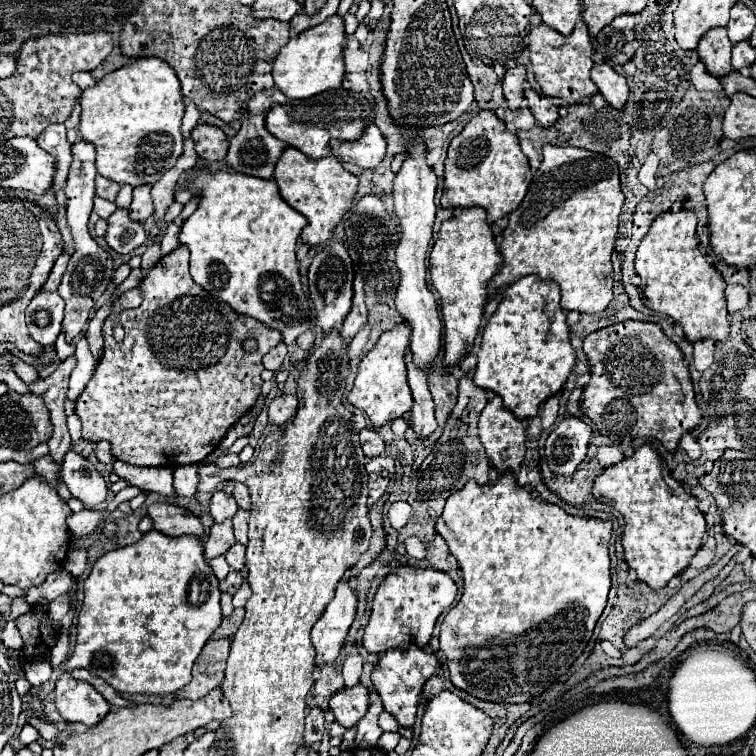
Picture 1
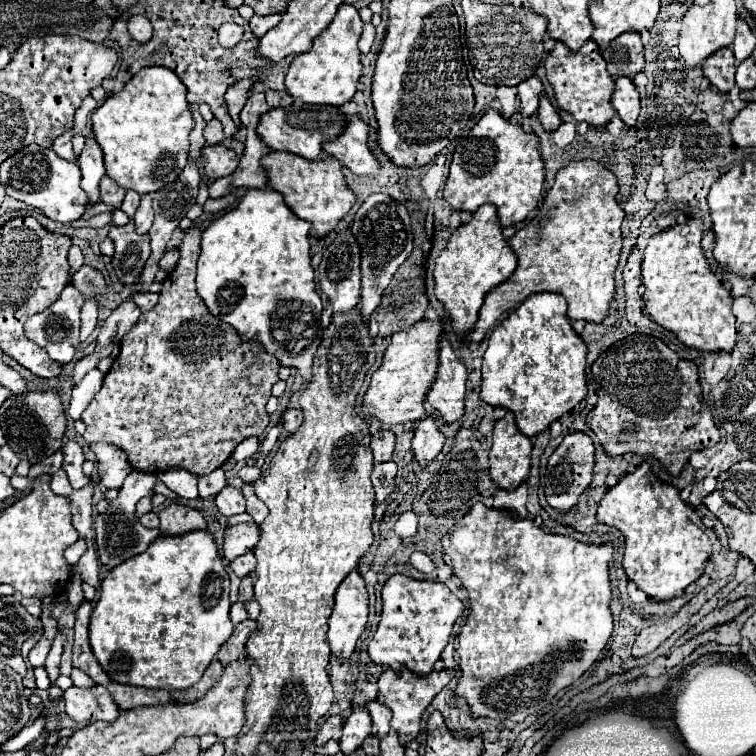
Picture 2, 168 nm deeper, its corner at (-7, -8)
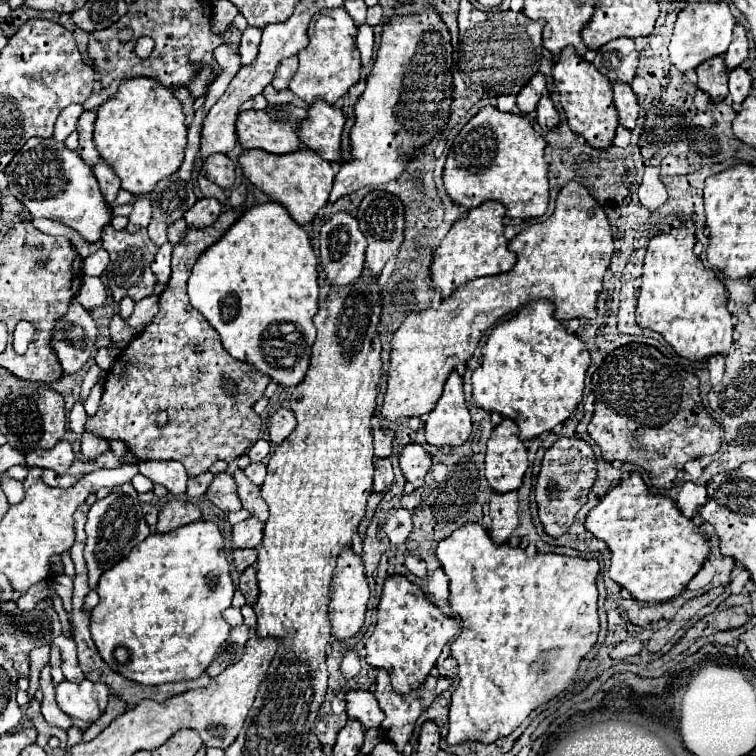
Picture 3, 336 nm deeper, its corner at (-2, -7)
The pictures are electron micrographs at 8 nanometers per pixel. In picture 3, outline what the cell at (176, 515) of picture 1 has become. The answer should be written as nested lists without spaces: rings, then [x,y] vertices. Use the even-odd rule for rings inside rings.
[[[167,501],[163,503],[159,511],[159,521],[157,521],[157,531],[159,533],[169,533],[181,525],[193,523],[201,519],[201,511],[197,505],[189,501]]]

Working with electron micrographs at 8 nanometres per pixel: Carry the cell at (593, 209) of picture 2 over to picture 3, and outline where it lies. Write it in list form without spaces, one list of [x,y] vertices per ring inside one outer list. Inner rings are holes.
[[[567,183],[555,201],[553,215],[543,221],[535,223],[527,229],[523,229],[511,243],[509,249],[517,253],[517,263],[511,271],[493,275],[493,277],[481,277],[475,281],[469,281],[461,285],[451,297],[443,299],[439,307],[429,307],[419,313],[411,313],[403,325],[395,331],[391,341],[391,365],[389,365],[389,379],[387,379],[387,391],[381,407],[381,415],[385,419],[399,419],[399,417],[421,417],[433,411],[435,403],[443,395],[443,387],[451,371],[457,369],[457,365],[465,365],[481,337],[495,327],[499,319],[505,315],[511,315],[525,307],[531,301],[547,299],[555,305],[553,317],[557,321],[567,319],[595,319],[595,303],[597,295],[603,287],[603,275],[609,267],[611,255],[613,255],[613,237],[611,237],[611,225],[603,211],[603,207],[589,195],[589,191],[579,183]]]

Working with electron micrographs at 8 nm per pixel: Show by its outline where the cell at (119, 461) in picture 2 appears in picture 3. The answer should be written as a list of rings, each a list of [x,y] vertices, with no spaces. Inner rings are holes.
[[[83,433],[83,441],[81,441],[81,453],[87,457],[87,459],[95,459],[99,457],[101,453],[105,453],[109,449],[109,443],[107,439],[103,437],[93,437],[91,433]]]

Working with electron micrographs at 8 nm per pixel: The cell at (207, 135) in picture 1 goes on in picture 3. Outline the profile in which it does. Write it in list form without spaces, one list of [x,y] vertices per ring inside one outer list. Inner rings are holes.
[[[211,155],[203,163],[201,173],[221,189],[231,189],[235,183],[235,163],[227,155]]]

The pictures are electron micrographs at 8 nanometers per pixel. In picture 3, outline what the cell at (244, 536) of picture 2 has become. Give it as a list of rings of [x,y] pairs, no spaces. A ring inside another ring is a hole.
[[[249,517],[247,521],[241,521],[233,525],[233,549],[247,549],[247,547],[259,547],[263,539],[265,523],[257,517]]]

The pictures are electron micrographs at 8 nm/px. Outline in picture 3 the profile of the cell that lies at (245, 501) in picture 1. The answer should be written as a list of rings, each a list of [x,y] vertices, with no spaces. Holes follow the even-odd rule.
[[[237,469],[233,473],[235,477],[235,483],[237,483],[237,495],[239,495],[239,501],[243,505],[243,509],[247,509],[251,515],[255,515],[257,519],[261,521],[267,521],[269,517],[269,507],[265,503],[265,499],[261,497],[261,491],[257,485],[253,485],[247,475],[243,473],[243,469]]]

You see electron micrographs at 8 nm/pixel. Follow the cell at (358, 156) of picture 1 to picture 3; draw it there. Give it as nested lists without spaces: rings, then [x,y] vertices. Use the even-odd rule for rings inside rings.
[[[317,99],[307,107],[307,119],[301,121],[297,137],[321,159],[333,163],[341,159],[341,131],[345,117],[339,109]]]

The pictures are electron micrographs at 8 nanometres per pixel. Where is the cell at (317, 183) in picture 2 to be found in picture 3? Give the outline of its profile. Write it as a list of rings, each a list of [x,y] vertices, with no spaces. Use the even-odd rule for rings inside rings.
[[[301,147],[299,151],[287,153],[287,155],[273,155],[261,149],[249,149],[239,155],[239,165],[243,169],[243,175],[257,189],[267,193],[271,201],[283,205],[299,225],[313,221],[317,211],[327,203],[333,177],[335,177],[331,163],[323,161],[321,157],[317,157],[313,151],[305,147]]]

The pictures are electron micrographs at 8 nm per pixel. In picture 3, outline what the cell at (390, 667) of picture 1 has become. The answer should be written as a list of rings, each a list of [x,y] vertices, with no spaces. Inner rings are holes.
[[[379,669],[377,679],[375,679],[375,697],[377,697],[377,701],[379,701],[379,705],[381,705],[383,713],[385,713],[385,719],[383,719],[383,723],[381,723],[381,731],[383,731],[383,735],[385,735],[389,741],[393,741],[393,743],[397,745],[397,751],[399,751],[399,753],[403,751],[403,747],[407,745],[407,741],[411,739],[411,733],[413,733],[413,727],[415,727],[417,717],[433,703],[433,699],[435,699],[437,695],[441,695],[443,691],[447,691],[449,685],[451,685],[451,679],[449,679],[449,677],[431,677],[431,675],[429,675],[429,677],[425,679],[425,683],[423,683],[417,691],[411,691],[411,693],[407,693],[407,695],[399,695],[399,693],[395,693],[393,687],[391,687],[389,673],[387,673],[385,669]]]

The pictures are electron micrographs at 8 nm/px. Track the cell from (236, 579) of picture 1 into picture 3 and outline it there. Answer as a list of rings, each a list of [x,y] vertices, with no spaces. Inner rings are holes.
[[[247,567],[243,573],[241,573],[241,579],[239,579],[239,589],[241,593],[245,595],[247,599],[247,605],[253,605],[257,601],[257,569],[255,567]]]

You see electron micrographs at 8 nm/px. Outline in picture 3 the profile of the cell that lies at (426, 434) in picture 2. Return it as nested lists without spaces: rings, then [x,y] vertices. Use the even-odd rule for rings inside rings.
[[[411,443],[403,447],[403,453],[399,457],[399,467],[405,475],[405,481],[413,485],[413,489],[423,487],[425,473],[431,469],[431,457],[423,451],[421,445]]]

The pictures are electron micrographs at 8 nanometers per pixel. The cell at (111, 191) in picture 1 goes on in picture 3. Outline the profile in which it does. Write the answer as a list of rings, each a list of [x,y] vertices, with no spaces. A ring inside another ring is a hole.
[[[101,159],[101,161],[97,161],[97,167],[93,167],[93,173],[99,181],[99,187],[101,187],[101,193],[105,195],[105,201],[113,203],[113,199],[117,197],[117,191],[119,191],[119,179],[117,179],[115,171]]]

